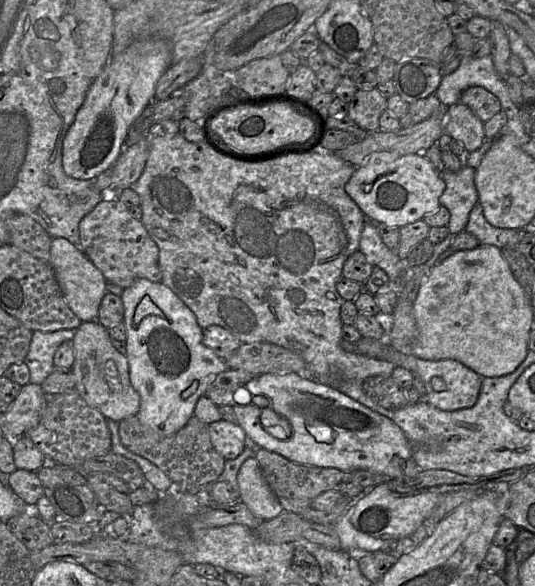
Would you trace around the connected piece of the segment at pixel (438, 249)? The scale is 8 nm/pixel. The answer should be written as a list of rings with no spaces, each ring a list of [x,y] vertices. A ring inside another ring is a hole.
[[[466,165],[457,172],[444,168],[441,172],[438,171],[438,174],[446,184],[439,202],[450,211],[450,220],[447,225],[450,233],[442,242],[434,245],[433,254],[425,263],[427,268],[432,268],[438,257],[451,246],[455,235],[464,231],[470,212],[478,202],[474,168]]]

